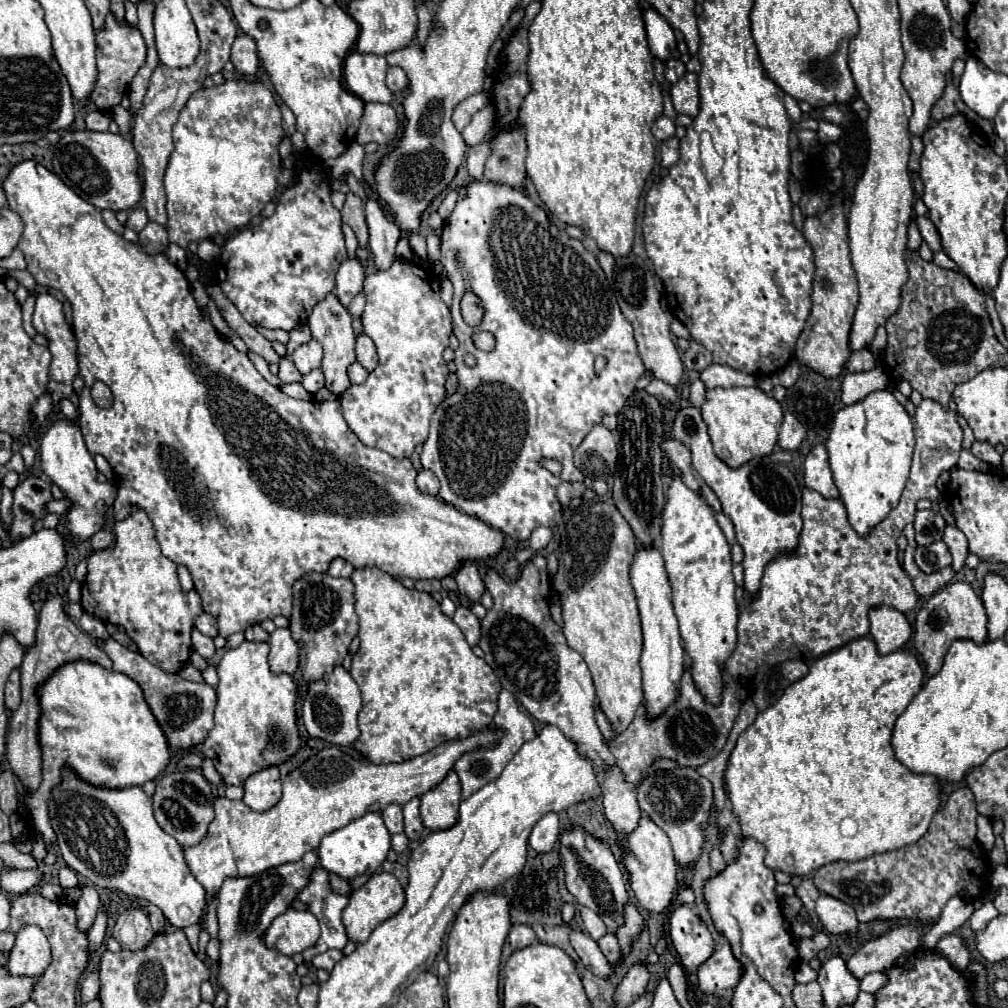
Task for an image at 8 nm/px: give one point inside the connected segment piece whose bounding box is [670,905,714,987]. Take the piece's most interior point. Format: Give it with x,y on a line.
692,941

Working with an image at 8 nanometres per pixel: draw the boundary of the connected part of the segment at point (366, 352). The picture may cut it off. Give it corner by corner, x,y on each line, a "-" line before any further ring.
366,333
358,335
358,341
356,341
356,361
362,363
368,371
372,371
378,365
378,355
376,355
374,341

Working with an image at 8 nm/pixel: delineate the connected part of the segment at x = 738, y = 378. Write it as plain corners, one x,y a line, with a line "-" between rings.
710,365
704,371
700,371
700,381
708,387
754,387
756,377
740,373
726,365

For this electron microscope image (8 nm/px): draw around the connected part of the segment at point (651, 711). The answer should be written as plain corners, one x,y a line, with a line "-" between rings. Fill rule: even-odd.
654,547
640,549
630,567
630,579
636,591
644,633
644,649
640,655
644,707
648,707
648,719
656,719
656,715
664,715
664,707
676,703
680,695
680,679
684,673
684,649
678,633
678,621
670,601
670,583
660,551
656,551

